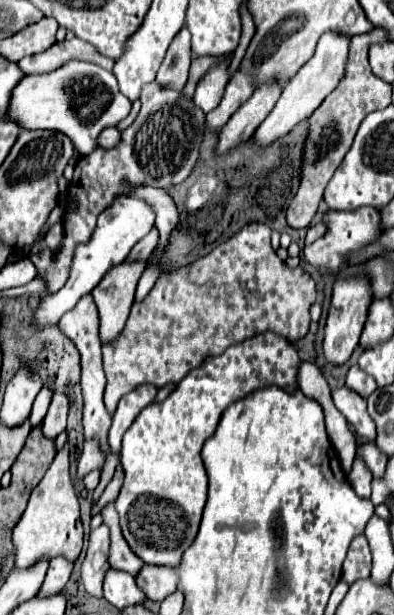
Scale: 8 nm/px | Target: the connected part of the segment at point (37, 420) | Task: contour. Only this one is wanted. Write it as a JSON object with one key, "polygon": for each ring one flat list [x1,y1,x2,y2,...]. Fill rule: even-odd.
{"polygon":[[43,387,43,389,39,391,39,395,37,395,35,403,33,403,31,415,29,415,29,421,31,421,31,427,33,427,33,429,41,425,45,413,47,413,47,407,49,407,49,403,51,403,51,395,53,395,53,391,51,391,49,387]]}

